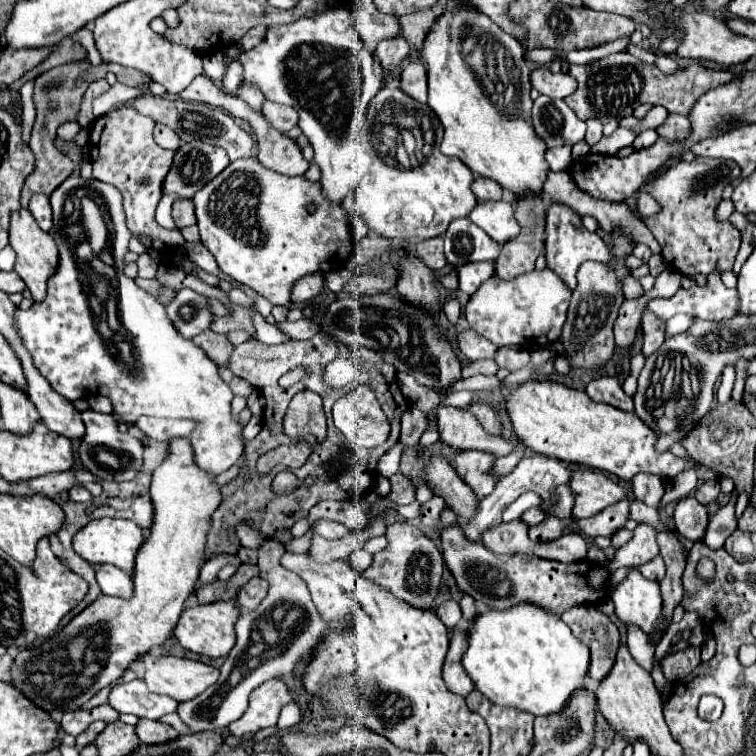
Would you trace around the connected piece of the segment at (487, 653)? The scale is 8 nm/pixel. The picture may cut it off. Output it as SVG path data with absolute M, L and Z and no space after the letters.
M519 603L503 611L489 609L473 619L467 633L467 651L461 657L463 669L473 679L475 687L493 703L505 707L517 707L533 715L559 713L569 695L577 687L585 687L585 675L589 667L589 649L573 637L571 629L553 611L547 611L535 603Z

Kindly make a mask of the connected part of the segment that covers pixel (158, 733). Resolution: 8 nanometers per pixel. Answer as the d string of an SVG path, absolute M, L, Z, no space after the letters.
M145 717L137 721L135 731L143 743L165 743L179 735L171 725L161 723L157 719L145 719Z

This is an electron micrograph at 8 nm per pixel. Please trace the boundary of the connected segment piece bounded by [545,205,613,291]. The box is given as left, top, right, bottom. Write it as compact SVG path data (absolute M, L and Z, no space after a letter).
M549 205L545 233L547 233L547 239L545 239L547 267L559 275L559 279L569 287L569 291L575 289L575 273L583 261L593 259L593 261L608 263L613 259L605 241L597 233L587 231L581 223L581 217L577 217L575 211L569 211L561 205Z

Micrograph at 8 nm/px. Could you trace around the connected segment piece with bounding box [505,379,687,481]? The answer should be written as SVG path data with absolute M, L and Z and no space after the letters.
M529 379L521 383L509 393L505 407L513 423L515 439L541 455L609 471L625 481L631 481L639 471L655 473L669 481L687 467L673 453L655 451L655 431L635 413L625 413L607 403L595 403L585 391L569 389L555 381Z

